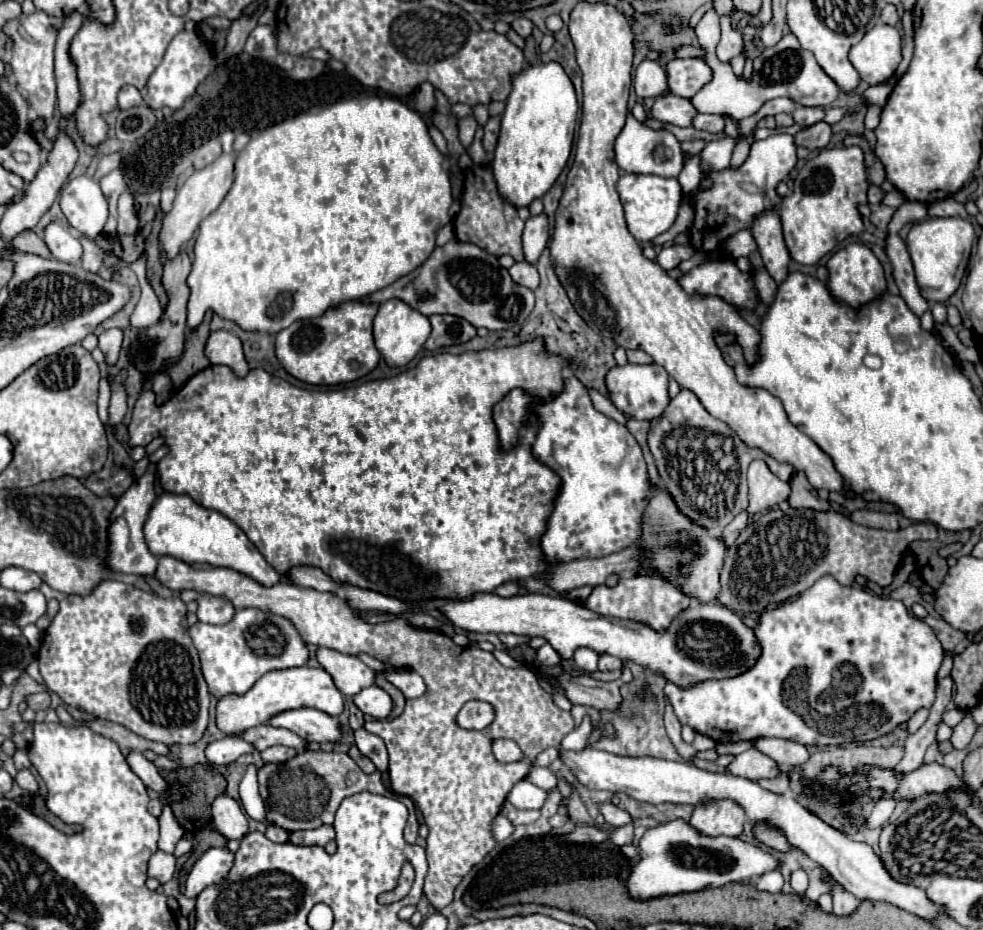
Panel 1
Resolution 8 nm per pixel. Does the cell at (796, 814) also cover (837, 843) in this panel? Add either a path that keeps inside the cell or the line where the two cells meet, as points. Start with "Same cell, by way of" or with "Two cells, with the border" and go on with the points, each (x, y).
Same cell, by way of (817, 829)

